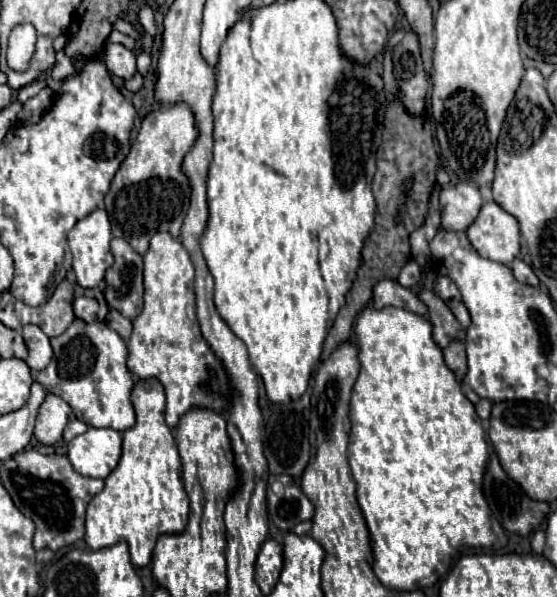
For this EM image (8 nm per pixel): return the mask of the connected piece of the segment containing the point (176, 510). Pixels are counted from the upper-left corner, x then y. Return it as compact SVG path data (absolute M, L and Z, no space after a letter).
M141 379L131 401L137 413L135 427L123 433L123 455L105 479L105 487L87 507L85 543L91 551L125 541L135 567L147 567L161 535L183 533L189 519L189 497L181 483L181 461L171 429L165 425L165 393L157 379Z

